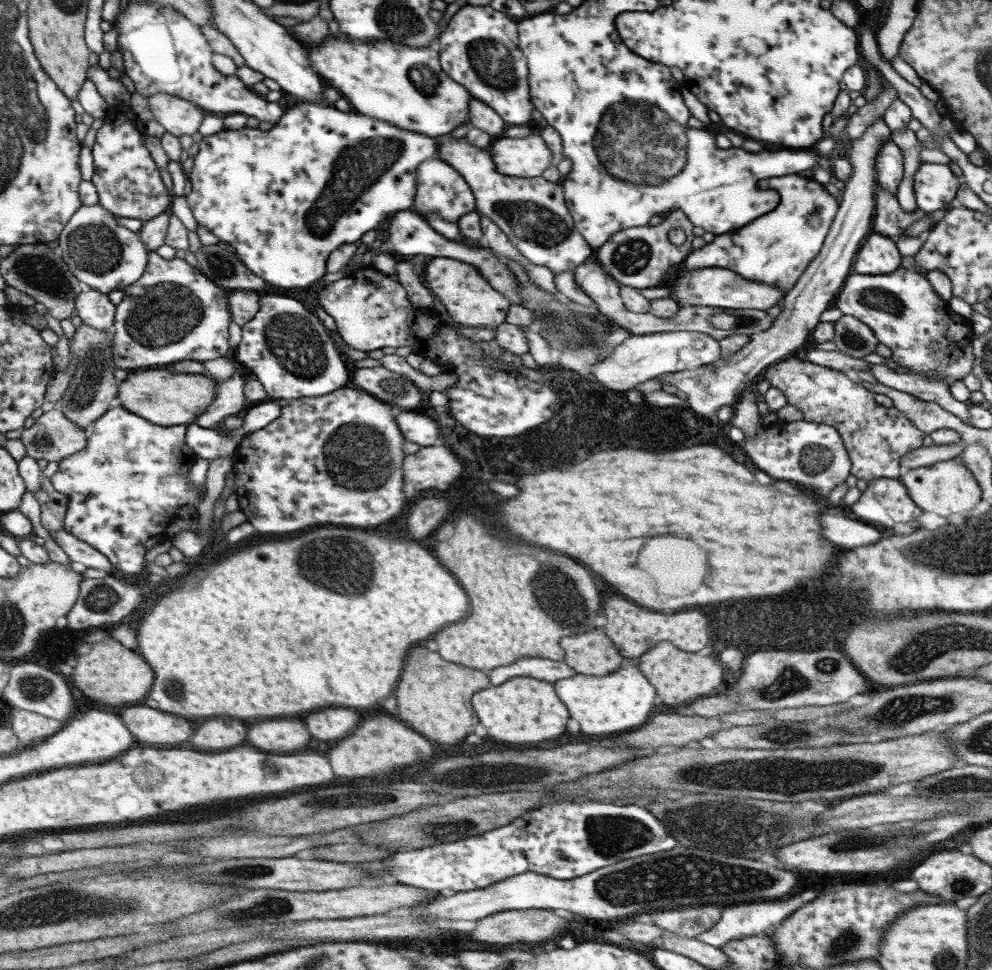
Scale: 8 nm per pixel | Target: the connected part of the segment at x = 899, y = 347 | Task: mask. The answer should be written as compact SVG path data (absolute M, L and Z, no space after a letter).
M899 267L891 274L850 274L831 306L857 318L873 332L878 343L890 349L889 360L908 372L938 374L949 385L971 373L973 338L968 318L956 314L933 289L920 270Z

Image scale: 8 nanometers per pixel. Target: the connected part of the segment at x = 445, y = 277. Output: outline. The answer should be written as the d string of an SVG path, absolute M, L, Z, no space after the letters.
M433 258L425 266L423 284L435 294L443 304L452 322L469 328L495 328L505 320L510 302L496 290L493 290L477 269L453 258Z

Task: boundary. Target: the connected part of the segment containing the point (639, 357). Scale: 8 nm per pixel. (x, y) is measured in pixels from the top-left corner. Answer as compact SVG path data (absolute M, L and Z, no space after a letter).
M664 331L664 332L655 332L645 335L629 335L628 338L625 338L621 344L614 347L613 351L607 355L602 361L596 362L595 366L587 366L588 367L588 373L590 375L590 378L593 378L593 380L597 382L601 382L603 386L607 386L607 388L611 388L611 390L633 390L633 394L635 394L634 386L637 383L645 382L645 380L656 377L657 375L664 375L665 373L674 373L674 372L681 372L682 370L691 370L695 368L699 368L700 366L705 366L706 364L711 364L712 362L715 362L717 359L719 359L719 346L718 341L713 340L713 338L710 338L707 336L707 334L696 332L696 331Z

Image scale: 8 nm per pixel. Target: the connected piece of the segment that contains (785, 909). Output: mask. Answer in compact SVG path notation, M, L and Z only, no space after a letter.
M785 896L781 899L771 899L769 901L759 901L752 903L731 904L720 908L719 920L705 932L695 936L697 940L710 944L711 946L719 948L730 940L751 935L762 935L770 930L773 926L777 926L783 922L789 914L793 914L795 909L800 905L793 896Z

